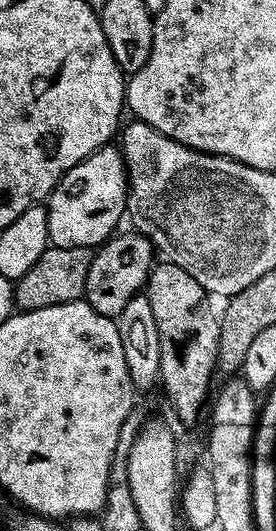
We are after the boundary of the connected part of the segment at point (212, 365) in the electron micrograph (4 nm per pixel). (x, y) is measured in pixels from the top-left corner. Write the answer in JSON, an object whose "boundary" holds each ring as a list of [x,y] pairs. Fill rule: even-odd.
{"boundary":[[[161,262],[154,267],[147,281],[147,295],[151,310],[155,314],[155,326],[159,326],[159,350],[161,351],[160,387],[165,387],[165,396],[173,407],[173,412],[185,424],[193,424],[201,416],[201,407],[209,396],[209,383],[217,372],[217,351],[220,344],[220,322],[218,313],[209,309],[207,293],[187,270],[168,262]]]}

